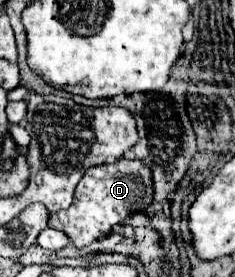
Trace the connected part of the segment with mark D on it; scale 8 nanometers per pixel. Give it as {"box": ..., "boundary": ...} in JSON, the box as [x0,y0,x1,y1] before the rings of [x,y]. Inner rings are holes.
{"box":[48,159,152,247],"boundary":[[[120,159],[112,165],[100,165],[88,169],[88,173],[80,179],[74,201],[66,211],[50,213],[48,227],[60,229],[68,235],[76,247],[84,247],[96,239],[96,235],[104,235],[112,225],[118,225],[132,213],[144,209],[152,203],[152,173],[140,161]]]}

